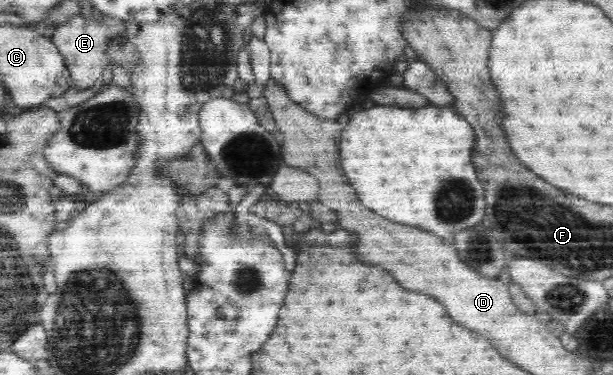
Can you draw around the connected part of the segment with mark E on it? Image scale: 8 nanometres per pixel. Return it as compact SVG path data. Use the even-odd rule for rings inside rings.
M72 17L53 31L52 41L56 49L59 49L60 55L64 57L64 63L72 76L73 87L76 87L78 91L87 90L100 80L106 67L111 67L106 49L106 45L110 43L108 39L114 39L116 35L122 35L125 31L125 22L121 22L116 17L104 19L102 23L92 19Z

